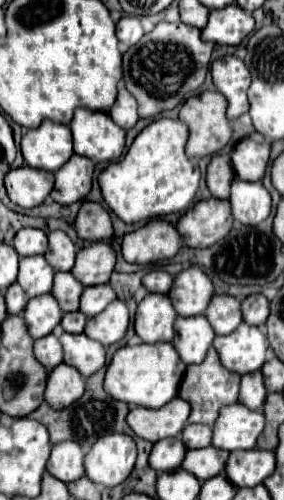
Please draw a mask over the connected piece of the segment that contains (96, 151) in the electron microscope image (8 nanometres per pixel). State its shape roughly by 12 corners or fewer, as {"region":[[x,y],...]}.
{"region":[[74,110],[74,152],[114,162],[124,130],[106,112]]}

